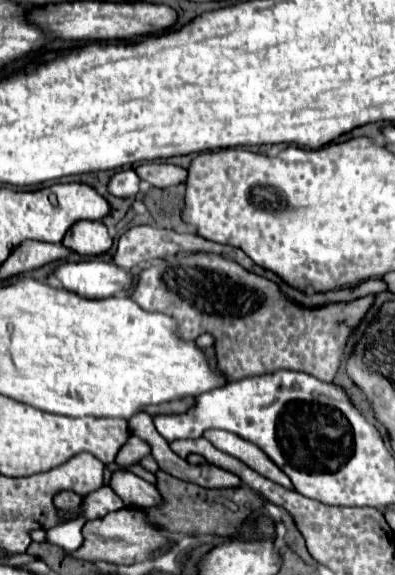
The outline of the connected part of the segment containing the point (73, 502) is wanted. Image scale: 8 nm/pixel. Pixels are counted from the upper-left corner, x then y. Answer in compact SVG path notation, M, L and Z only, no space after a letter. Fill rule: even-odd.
M59 492L53 502L55 502L55 506L57 506L59 510L63 510L65 514L75 516L75 512L79 510L79 504L81 504L83 500L81 500L81 496L75 494L75 492Z

